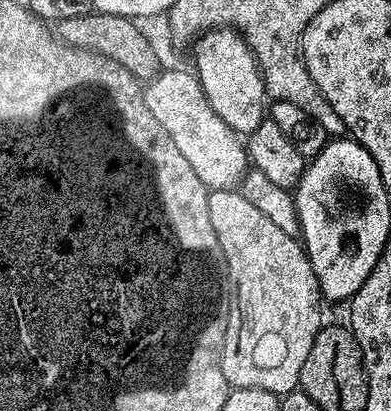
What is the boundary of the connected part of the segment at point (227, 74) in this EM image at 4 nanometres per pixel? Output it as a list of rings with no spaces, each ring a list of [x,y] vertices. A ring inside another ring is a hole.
[[[214,28],[206,30],[192,43],[193,49],[193,66],[199,84],[205,93],[207,104],[227,124],[237,133],[238,136],[247,136],[259,128],[261,122],[267,118],[267,95],[265,92],[265,81],[261,75],[260,68],[257,67],[257,59],[253,57],[253,49],[245,42],[240,34],[228,28]]]

